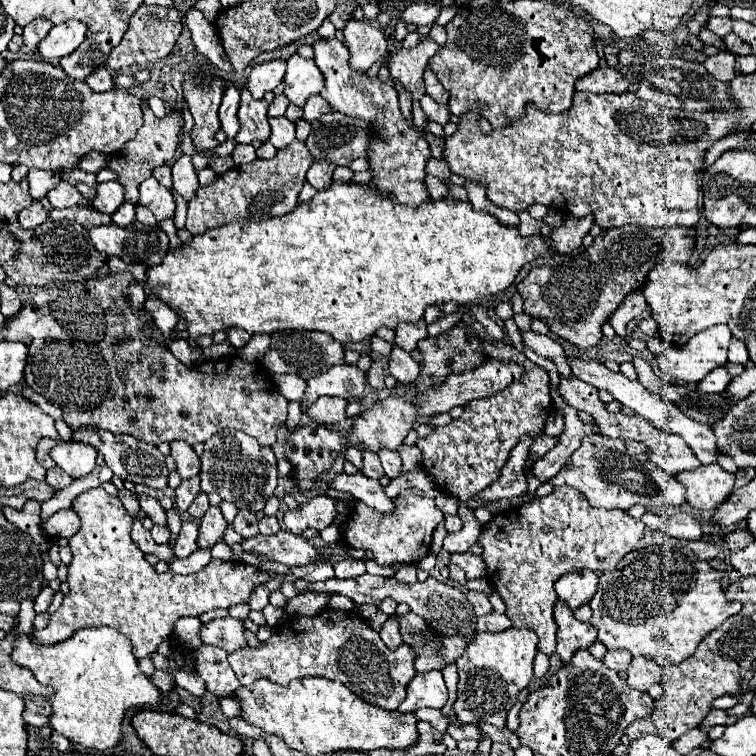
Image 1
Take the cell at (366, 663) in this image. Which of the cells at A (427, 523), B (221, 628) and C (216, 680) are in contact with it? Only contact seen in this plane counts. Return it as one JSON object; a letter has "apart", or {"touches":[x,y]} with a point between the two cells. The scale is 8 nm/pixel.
{"A":"apart","B":{"touches":[237,650]},"C":{"touches":[233,670]}}

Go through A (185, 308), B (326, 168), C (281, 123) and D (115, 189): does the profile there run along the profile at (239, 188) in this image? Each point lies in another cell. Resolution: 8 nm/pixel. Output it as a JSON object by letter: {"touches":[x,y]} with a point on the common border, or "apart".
{"A":{"touches":[248,217]},"B":{"touches":[307,171]},"C":{"touches":[286,146]},"D":"apart"}

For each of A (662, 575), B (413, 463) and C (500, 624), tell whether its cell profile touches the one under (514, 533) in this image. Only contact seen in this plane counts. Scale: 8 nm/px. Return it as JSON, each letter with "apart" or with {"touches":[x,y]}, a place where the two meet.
{"A":{"touches":[629,552]},"B":"apart","C":{"touches":[509,619]}}

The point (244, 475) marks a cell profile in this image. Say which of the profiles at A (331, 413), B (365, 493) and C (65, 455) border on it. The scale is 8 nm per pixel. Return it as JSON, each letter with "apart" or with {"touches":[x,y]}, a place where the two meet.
{"A":"apart","B":"apart","C":"apart"}

